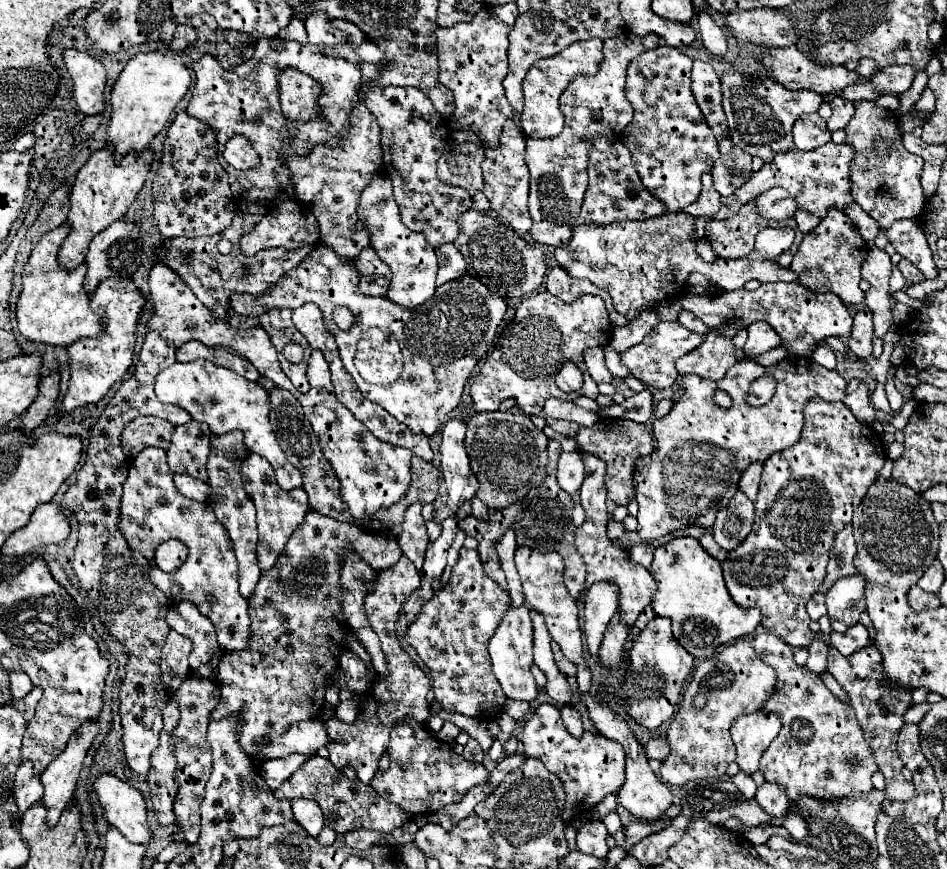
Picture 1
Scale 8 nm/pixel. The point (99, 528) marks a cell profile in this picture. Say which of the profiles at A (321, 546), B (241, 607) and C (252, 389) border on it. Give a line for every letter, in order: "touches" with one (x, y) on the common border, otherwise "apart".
A: touches (217, 664)
B: touches (150, 567)
C: touches (164, 402)

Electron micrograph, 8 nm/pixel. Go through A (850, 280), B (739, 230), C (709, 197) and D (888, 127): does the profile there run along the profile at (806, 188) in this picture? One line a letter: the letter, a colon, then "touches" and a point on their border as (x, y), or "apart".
A: touches (829, 209)
B: touches (740, 208)
C: touches (719, 207)
D: touches (850, 169)

